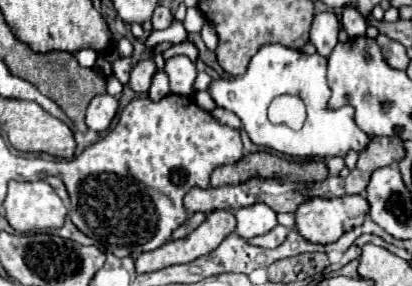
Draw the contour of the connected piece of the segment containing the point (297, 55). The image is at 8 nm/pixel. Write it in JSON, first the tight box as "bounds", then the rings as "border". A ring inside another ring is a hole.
{"bounds":[209,44,371,158],"border":[[[265,44],[251,58],[245,74],[231,80],[213,80],[209,94],[219,108],[225,108],[239,116],[239,120],[243,122],[243,130],[257,146],[265,146],[275,152],[299,158],[345,158],[351,150],[363,152],[369,146],[371,136],[357,128],[353,120],[353,108],[329,108],[331,90],[327,86],[325,72],[327,58],[323,56],[309,56],[301,50],[291,50],[281,44]],[[279,94],[293,94],[303,100],[307,108],[307,120],[299,132],[285,126],[273,126],[267,120],[267,106]]]}

